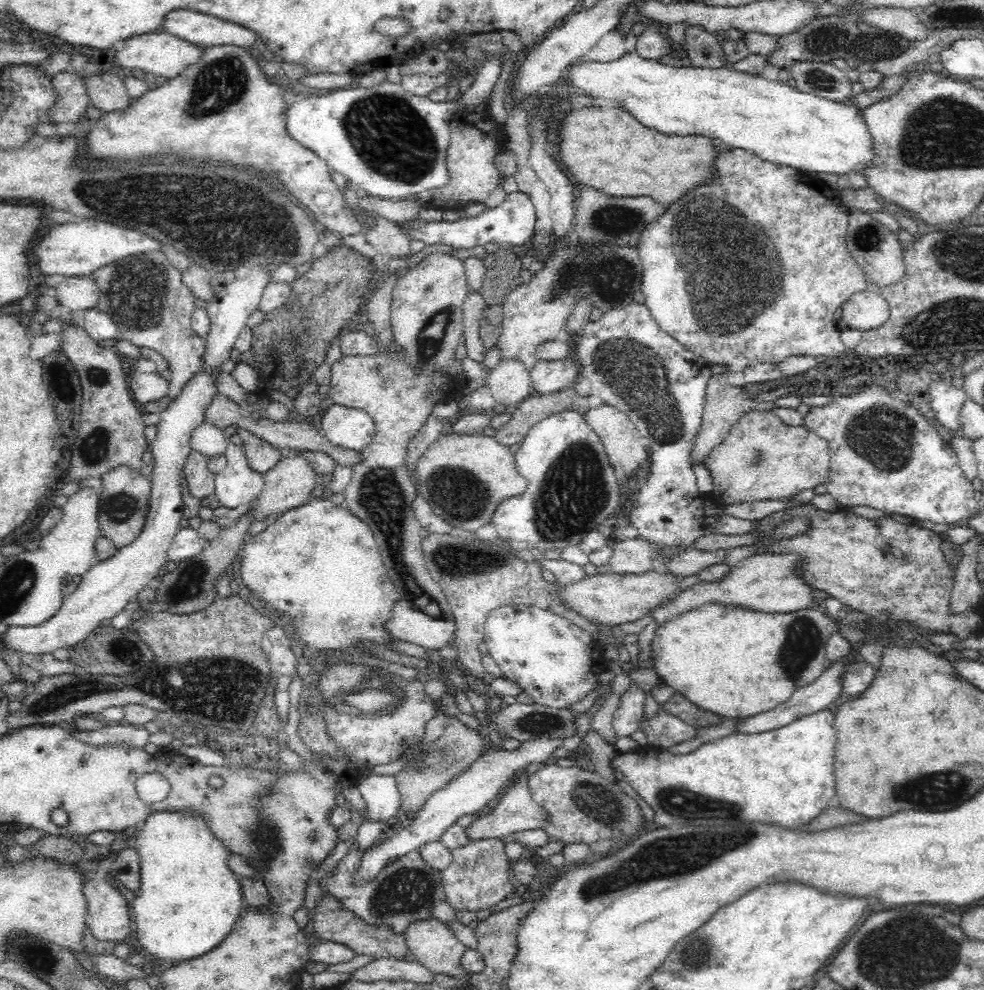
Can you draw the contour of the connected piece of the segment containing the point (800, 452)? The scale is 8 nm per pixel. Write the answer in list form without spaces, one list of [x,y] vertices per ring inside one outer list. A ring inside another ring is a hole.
[[[774,410],[743,411],[738,422],[731,426],[724,442],[708,453],[703,464],[713,484],[707,498],[713,499],[721,508],[769,500],[791,501],[803,490],[812,490],[819,484],[825,484],[830,472],[826,441],[803,426],[786,424]]]

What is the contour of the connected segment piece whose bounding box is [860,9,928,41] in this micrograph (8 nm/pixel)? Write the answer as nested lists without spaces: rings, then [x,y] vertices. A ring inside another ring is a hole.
[[[874,9],[872,13],[864,13],[860,17],[871,26],[878,25],[882,30],[895,31],[910,41],[922,40],[928,33],[924,27],[916,23],[916,17],[911,11]]]

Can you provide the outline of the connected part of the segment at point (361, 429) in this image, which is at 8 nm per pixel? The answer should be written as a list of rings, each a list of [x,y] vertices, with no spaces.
[[[332,405],[321,420],[325,437],[337,447],[358,451],[370,442],[374,423],[360,409]]]

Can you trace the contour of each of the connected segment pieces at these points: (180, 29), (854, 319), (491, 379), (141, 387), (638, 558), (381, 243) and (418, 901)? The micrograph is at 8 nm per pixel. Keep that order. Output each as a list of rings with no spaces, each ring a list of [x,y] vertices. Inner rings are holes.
[[[188,10],[170,13],[165,30],[200,50],[220,45],[236,45],[251,50],[252,44],[261,38],[252,28]]]
[[[867,288],[856,292],[843,303],[841,318],[848,328],[866,332],[880,328],[891,315],[888,301],[881,295],[880,290]]]
[[[516,361],[499,362],[486,378],[485,384],[496,404],[522,402],[532,396],[529,372]]]
[[[134,370],[132,375],[127,378],[127,385],[133,400],[146,404],[167,396],[169,378],[159,374],[142,374]]]
[[[620,538],[612,546],[613,554],[606,570],[620,575],[646,574],[651,571],[650,549],[644,541]]]
[[[378,219],[378,224],[372,232],[368,232],[366,239],[380,254],[386,254],[390,258],[406,258],[410,256],[410,240],[403,236],[400,227],[386,219]]]
[[[353,848],[338,864],[335,876],[322,880],[320,887],[324,893],[330,894],[344,905],[344,908],[365,919],[366,922],[388,922],[390,926],[403,934],[414,920],[430,917],[428,908],[436,900],[444,900],[442,884],[438,881],[438,871],[424,865],[419,851],[392,862],[374,881],[358,888],[350,884],[350,870],[354,870],[354,866],[358,864],[358,858],[362,856],[361,852]]]

